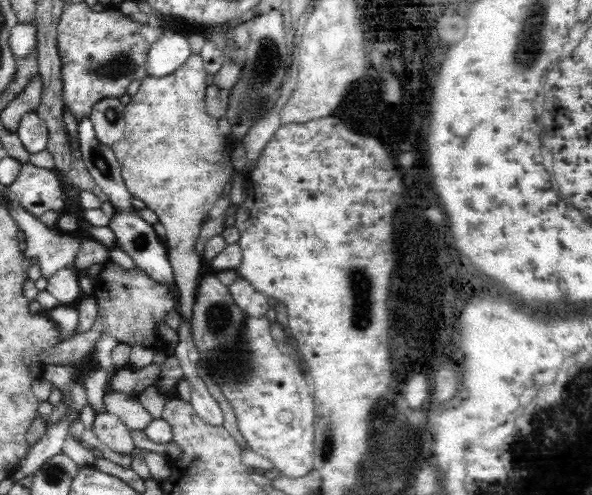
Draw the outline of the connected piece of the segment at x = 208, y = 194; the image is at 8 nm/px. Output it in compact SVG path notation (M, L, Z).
M192 53L182 67L165 78L147 76L138 93L125 106L125 134L111 147L121 166L126 190L134 199L140 199L146 205L145 208L152 210L166 230L168 260L181 296L181 314L187 322L192 320L192 306L196 300L204 260L201 254L196 253L194 244L210 210L223 196L224 186L228 184L234 171L230 161L234 144L221 135L219 120L210 117L205 110L205 91L208 88L206 76L208 74L201 53Z

